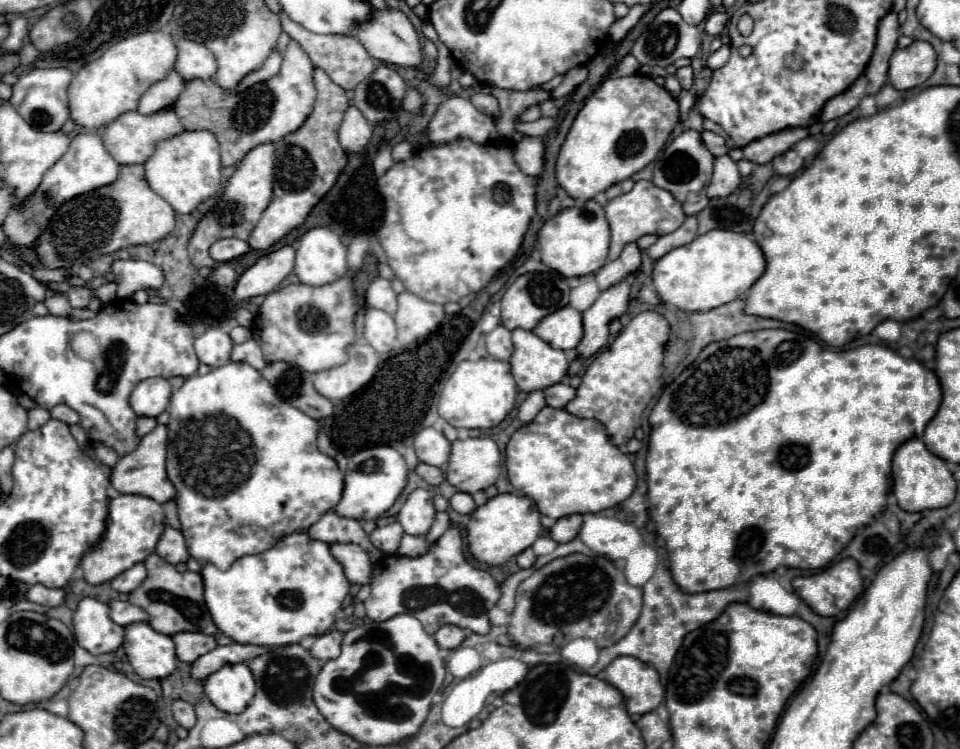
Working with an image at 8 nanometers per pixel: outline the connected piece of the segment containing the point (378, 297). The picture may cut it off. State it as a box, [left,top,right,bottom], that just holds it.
[366,277,398,313]

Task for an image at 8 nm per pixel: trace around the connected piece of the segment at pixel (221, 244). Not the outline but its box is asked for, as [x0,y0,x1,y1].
[210,239,250,263]

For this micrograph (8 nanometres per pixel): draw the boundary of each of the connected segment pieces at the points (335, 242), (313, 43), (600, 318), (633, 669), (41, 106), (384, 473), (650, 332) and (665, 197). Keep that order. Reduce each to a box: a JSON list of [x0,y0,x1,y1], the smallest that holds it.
[[296,227,348,285],[280,11,376,89],[576,271,638,359],[604,657,664,715],[10,69,74,131],[334,445,408,519],[566,313,670,445],[604,181,686,261]]

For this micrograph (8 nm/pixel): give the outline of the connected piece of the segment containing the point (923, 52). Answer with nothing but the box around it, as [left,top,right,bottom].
[888,41,936,89]

